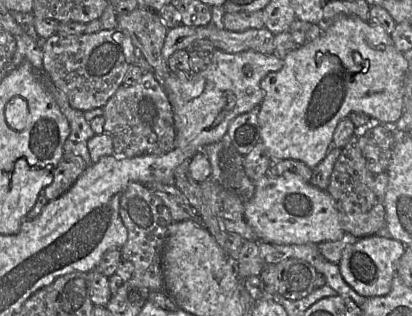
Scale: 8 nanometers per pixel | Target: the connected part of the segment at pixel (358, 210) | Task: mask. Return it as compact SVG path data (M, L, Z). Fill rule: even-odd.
M353 134L346 146L341 149L327 191L335 201L345 233L363 238L386 232L386 218L384 204L375 192L375 174L366 165L359 145L359 137L358 134Z

